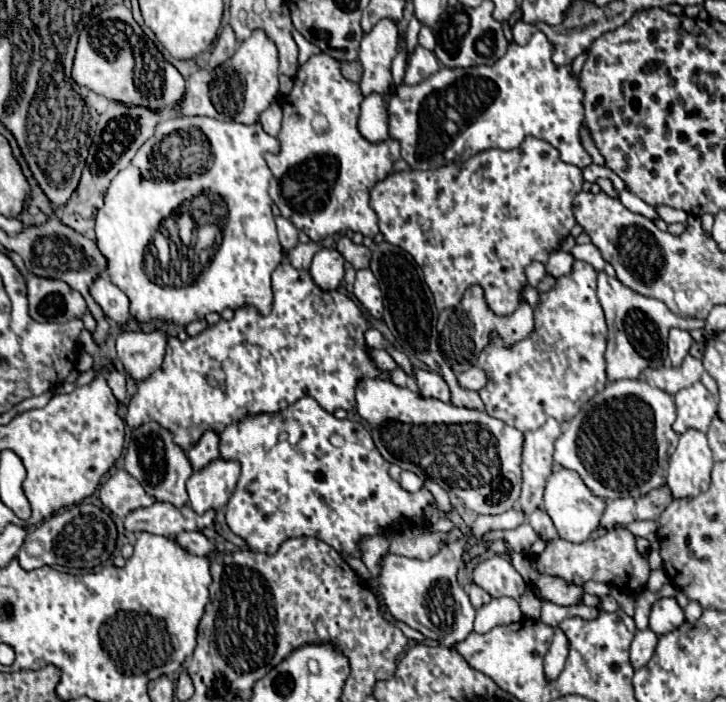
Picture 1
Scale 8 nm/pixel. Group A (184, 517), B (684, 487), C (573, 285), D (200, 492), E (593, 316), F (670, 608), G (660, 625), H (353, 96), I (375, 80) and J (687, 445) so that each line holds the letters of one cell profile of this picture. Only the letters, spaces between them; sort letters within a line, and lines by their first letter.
A
B J
C E
D
F G
H
I

